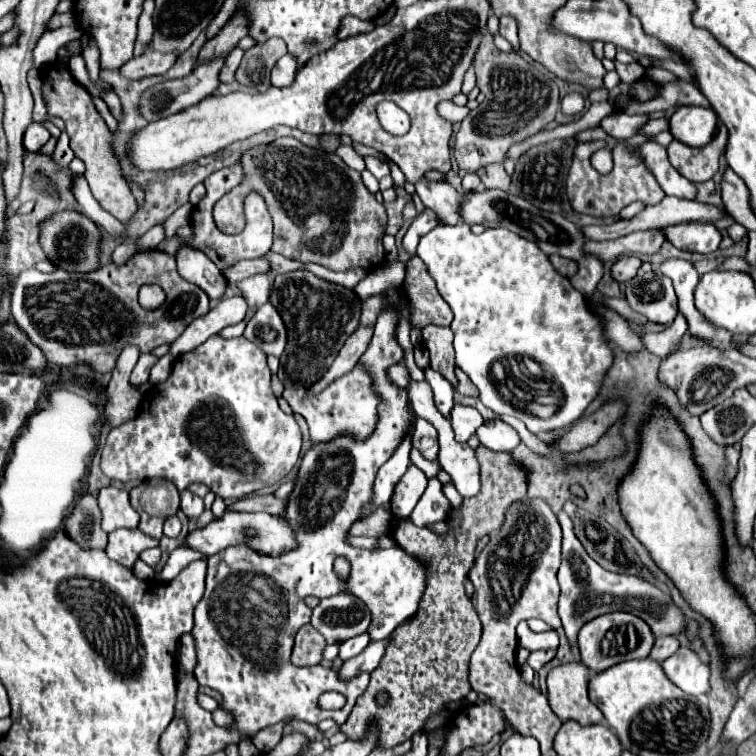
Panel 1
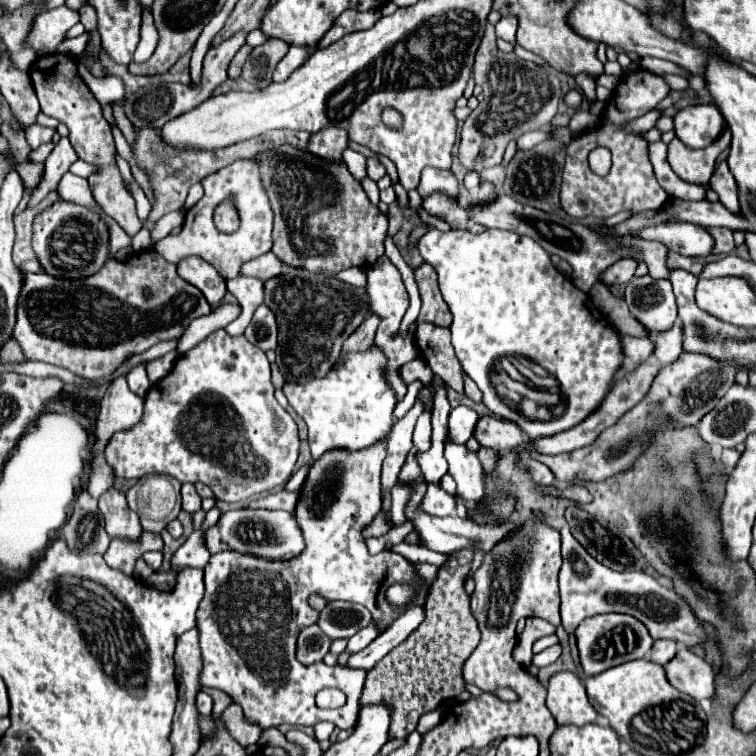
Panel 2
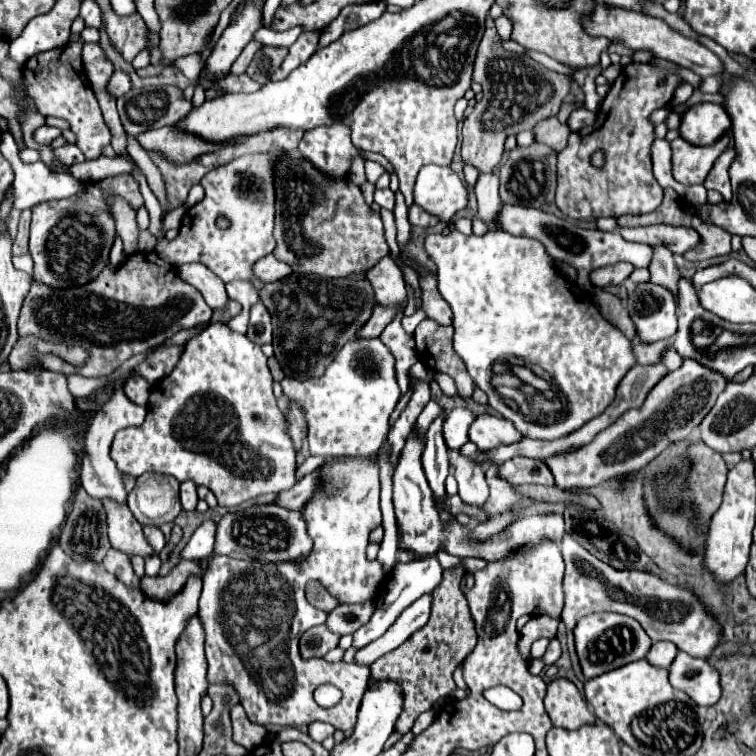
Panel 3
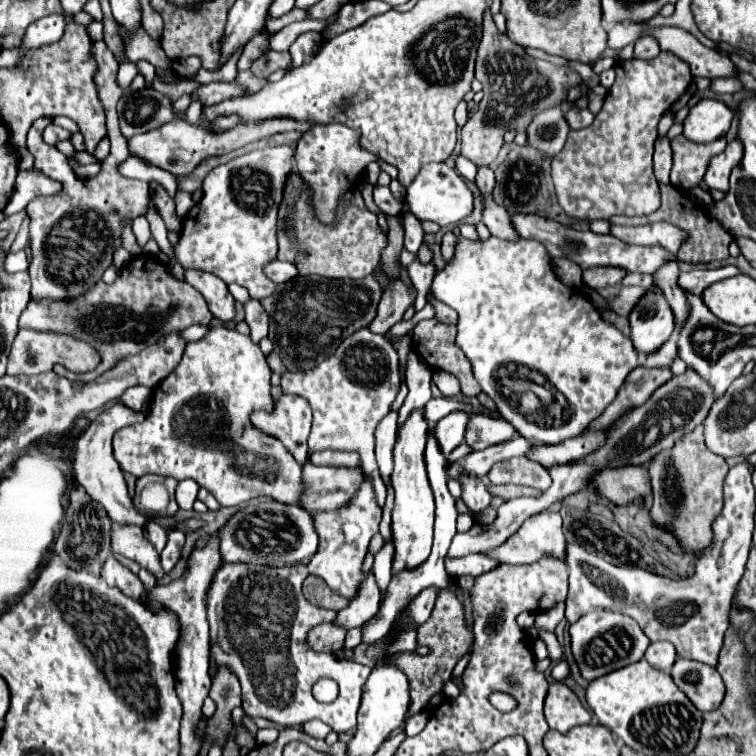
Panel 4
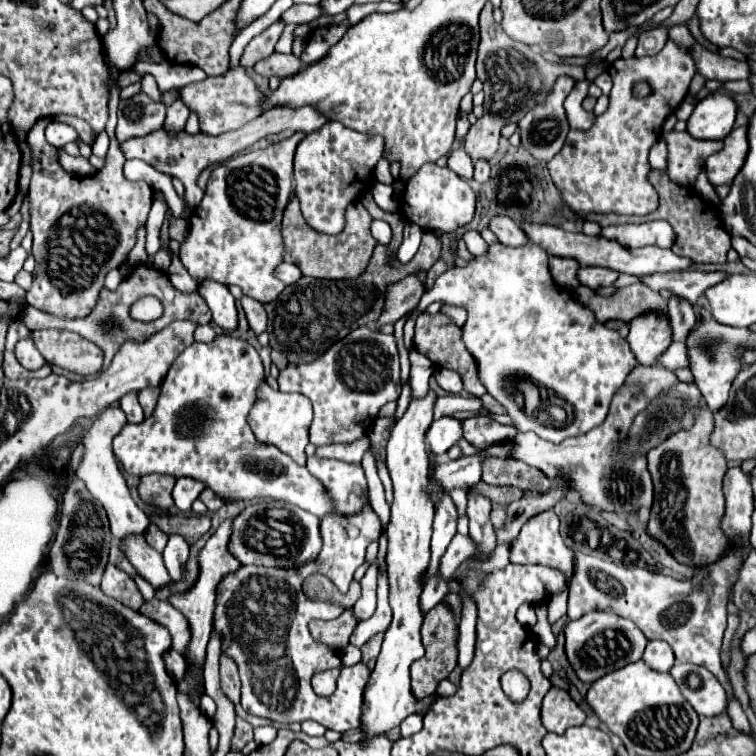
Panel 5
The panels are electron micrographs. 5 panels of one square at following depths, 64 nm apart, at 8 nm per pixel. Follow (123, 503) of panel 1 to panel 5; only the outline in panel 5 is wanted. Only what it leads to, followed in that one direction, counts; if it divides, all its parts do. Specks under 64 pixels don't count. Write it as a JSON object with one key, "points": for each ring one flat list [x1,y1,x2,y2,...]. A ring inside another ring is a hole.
{"points":[[130,536,128,540,124,540,124,544,120,544,124,554,128,556,128,560,132,562,132,566,136,568,136,572,152,584,154,590,172,584,172,578,168,576,168,570,164,566,162,554,156,552,154,548,150,548,144,540,144,536]]}

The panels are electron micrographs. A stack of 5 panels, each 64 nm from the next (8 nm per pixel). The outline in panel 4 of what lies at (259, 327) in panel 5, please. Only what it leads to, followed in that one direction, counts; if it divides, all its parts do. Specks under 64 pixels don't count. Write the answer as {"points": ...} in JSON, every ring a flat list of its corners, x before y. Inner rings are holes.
{"points":[[258,300,244,302,244,310,246,310,246,322,250,326,250,338,254,344,258,344,264,336,268,336,268,314]]}

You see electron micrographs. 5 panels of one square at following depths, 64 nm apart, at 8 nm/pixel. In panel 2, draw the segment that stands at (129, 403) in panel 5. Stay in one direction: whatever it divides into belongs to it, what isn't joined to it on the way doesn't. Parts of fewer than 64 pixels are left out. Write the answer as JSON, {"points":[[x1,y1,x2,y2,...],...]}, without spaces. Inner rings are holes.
{"points":[[144,364,136,366,136,368,128,374,126,380,128,380,128,388,130,388,130,392,134,392,134,394,140,396,140,398,146,396,148,388,150,388,150,382,148,382,148,376,146,376,146,370,144,370]]}

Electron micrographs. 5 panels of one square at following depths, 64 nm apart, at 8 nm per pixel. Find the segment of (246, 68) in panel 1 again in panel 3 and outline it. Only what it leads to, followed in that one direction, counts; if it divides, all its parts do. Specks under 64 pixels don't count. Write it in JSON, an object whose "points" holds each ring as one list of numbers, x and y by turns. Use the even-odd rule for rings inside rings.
{"points":[[264,46,252,60,252,64,248,66,248,76,254,78,260,84,266,84,270,80,270,74,274,74,280,64,284,62,288,50,286,48,272,48,272,46]]}

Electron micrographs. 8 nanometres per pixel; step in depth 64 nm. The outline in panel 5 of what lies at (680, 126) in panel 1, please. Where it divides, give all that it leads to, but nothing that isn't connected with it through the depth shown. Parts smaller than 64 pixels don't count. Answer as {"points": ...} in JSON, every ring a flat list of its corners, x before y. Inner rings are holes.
{"points":[[712,92,696,104,688,120,688,132,700,140,722,140,734,126,736,110,738,104,732,96]]}

